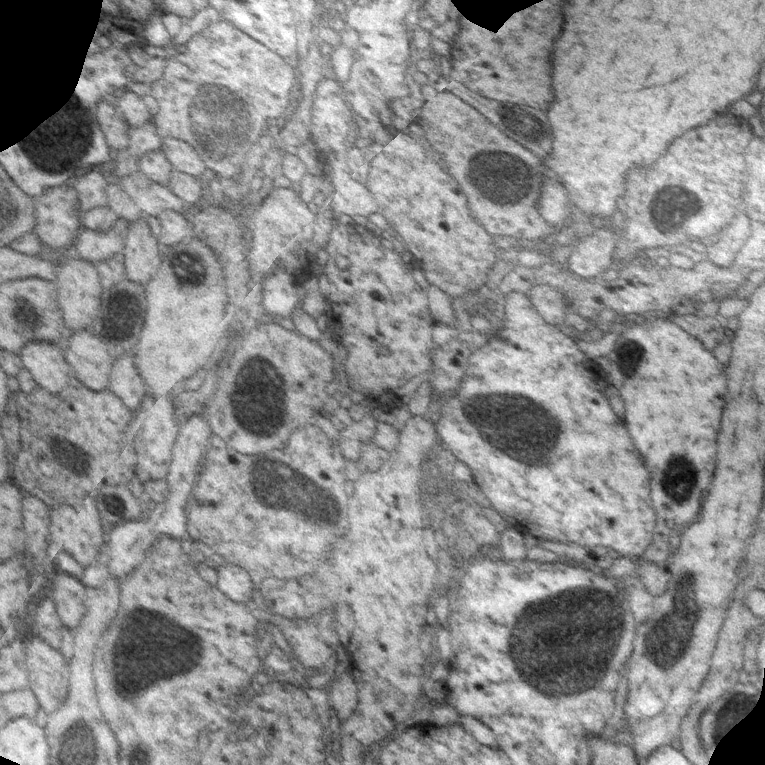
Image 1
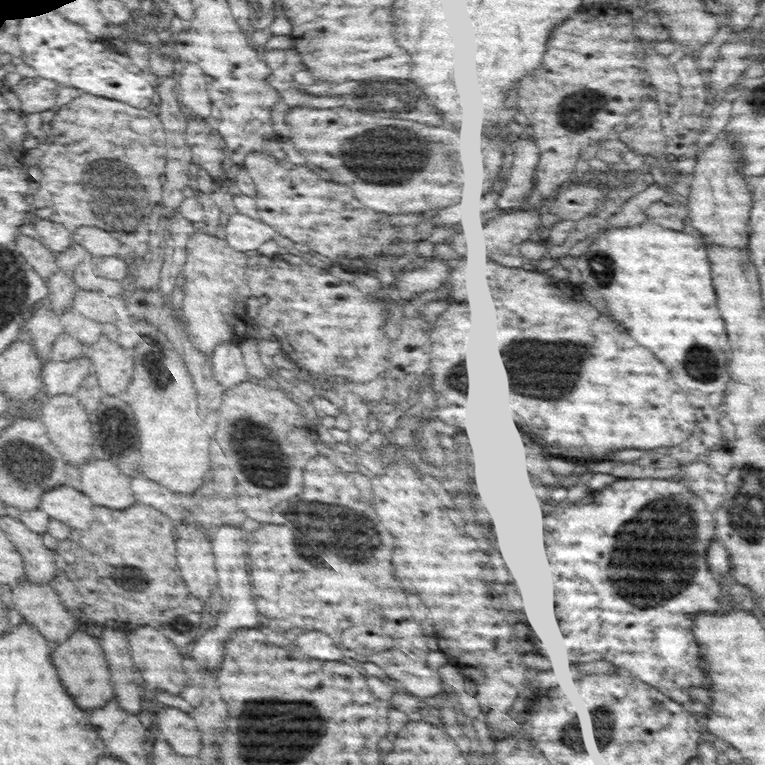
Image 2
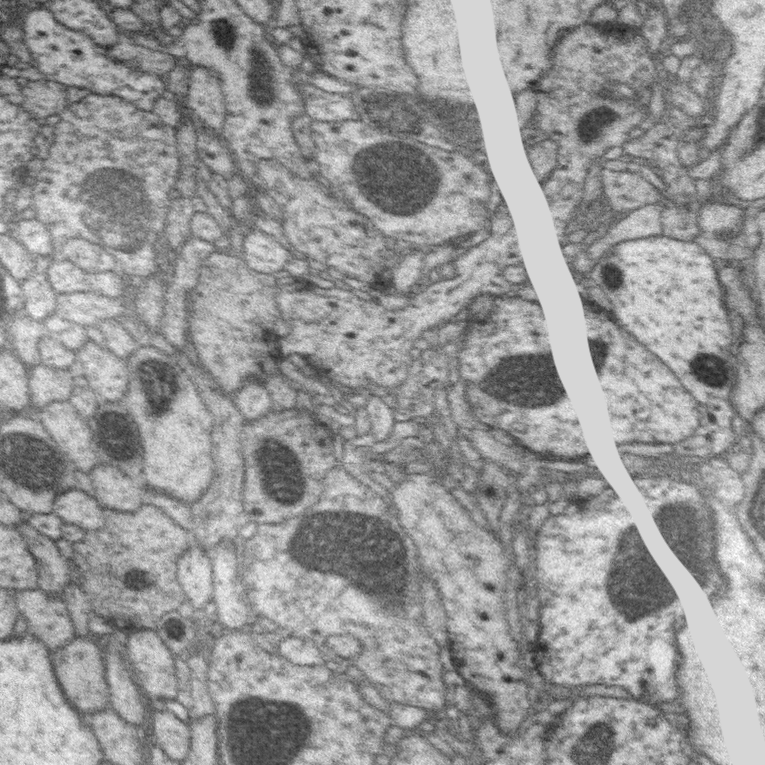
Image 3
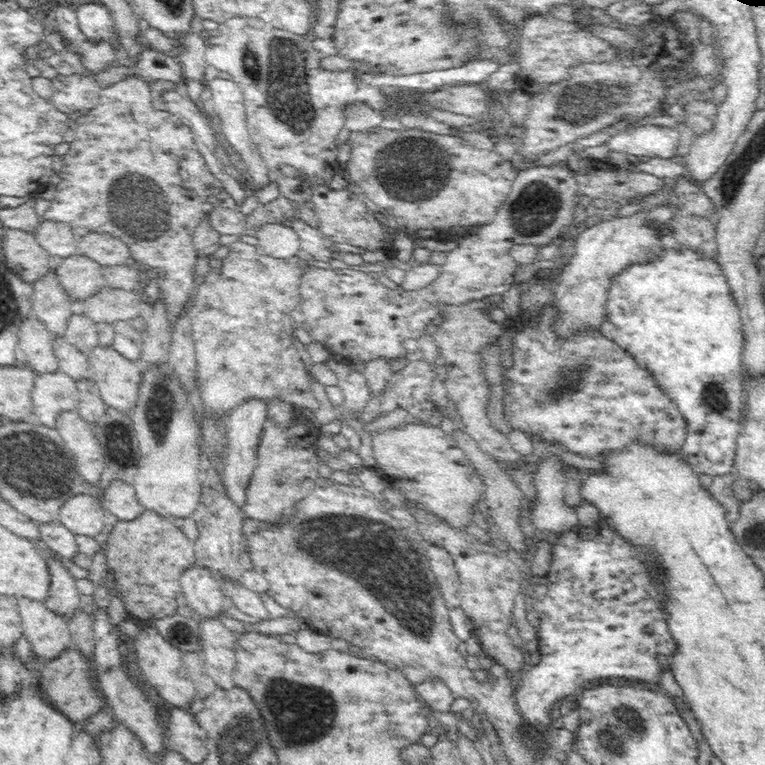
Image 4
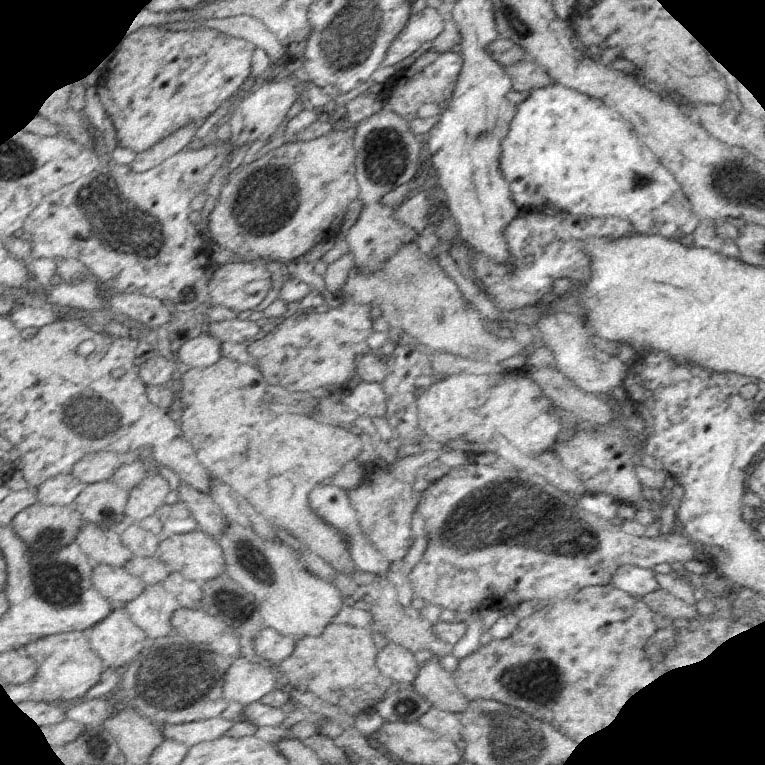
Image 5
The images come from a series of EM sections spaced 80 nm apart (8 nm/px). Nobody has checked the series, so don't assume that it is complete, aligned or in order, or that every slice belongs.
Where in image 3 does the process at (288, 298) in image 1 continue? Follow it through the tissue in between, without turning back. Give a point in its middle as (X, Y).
(254, 400)

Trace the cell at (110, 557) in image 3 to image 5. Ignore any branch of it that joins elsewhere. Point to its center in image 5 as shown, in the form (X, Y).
(339, 666)

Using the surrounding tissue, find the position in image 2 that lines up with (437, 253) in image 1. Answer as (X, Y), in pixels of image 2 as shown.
(350, 249)

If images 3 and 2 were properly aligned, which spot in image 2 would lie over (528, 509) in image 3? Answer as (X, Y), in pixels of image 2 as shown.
(545, 504)

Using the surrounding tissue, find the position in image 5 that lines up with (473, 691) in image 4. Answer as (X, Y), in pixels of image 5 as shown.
(656, 556)

